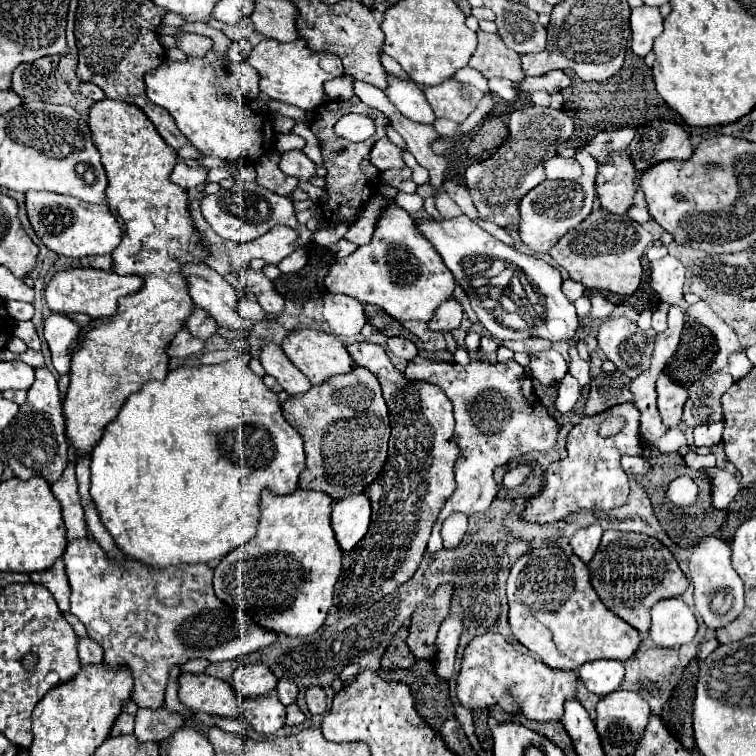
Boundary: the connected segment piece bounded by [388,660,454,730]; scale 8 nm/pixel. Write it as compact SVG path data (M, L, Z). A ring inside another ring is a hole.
M416 660L412 668L394 672L388 670L388 674L396 676L392 680L402 680L410 686L418 714L434 730L440 730L440 726L448 718L454 718L454 706L450 702L448 682L432 674L432 664L428 660Z

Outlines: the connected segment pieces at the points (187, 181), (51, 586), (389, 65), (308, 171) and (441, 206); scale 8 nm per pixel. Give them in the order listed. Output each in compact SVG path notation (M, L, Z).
M178 162L176 168L172 170L170 180L174 184L182 186L184 190L192 190L198 184L204 184L206 182L206 176L208 176L208 170L202 168L202 166L188 166L184 162Z
M58 558L56 564L52 564L52 568L44 570L44 572L36 572L30 574L30 580L36 584L42 584L50 590L50 594L54 596L58 608L62 614L68 612L68 600L70 600L70 584L66 578L66 568L64 568L64 560Z
M381 50L380 52L380 61L385 69L391 74L394 74L398 78L410 79L408 74L402 70L402 67L390 56Z
M288 150L288 152L284 152L280 156L278 166L280 166L280 170L284 174L296 176L300 182L308 182L308 178L316 174L314 162L302 150Z
M442 192L442 194L436 196L436 208L438 208L440 214L446 216L446 218L454 218L456 214L462 212L462 210L456 206L456 202L450 200L450 196L448 196L446 192Z

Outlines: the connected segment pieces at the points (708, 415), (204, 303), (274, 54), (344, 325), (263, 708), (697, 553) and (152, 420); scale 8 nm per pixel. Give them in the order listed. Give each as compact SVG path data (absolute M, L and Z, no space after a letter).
M714 372L710 376L704 376L696 380L688 388L688 400L684 404L684 424L690 428L696 428L700 424L708 422L722 422L722 408L720 408L720 396L734 384L732 376L726 372Z
M188 264L184 276L190 280L190 296L194 304L200 306L218 324L218 328L234 332L246 328L236 310L238 296L230 282L226 282L206 264Z
M300 38L294 42L288 42L288 44L282 44L276 40L262 40L258 46L252 48L248 62L260 76L258 84L260 84L262 94L266 94L268 98L278 100L278 102L298 106L306 112L312 112L320 104L324 104L326 94L324 94L322 84L326 80L332 80L332 78L338 78L344 74L342 62L336 54L312 52L312 50L308 50L306 42Z
M326 294L322 314L330 326L330 332L342 338L360 334L362 326L366 324L362 304L356 298L344 294Z
M274 694L260 698L242 698L240 706L246 722L260 734L276 734L284 726L286 708Z
M704 536L690 558L690 580L694 584L694 606L708 628L722 628L732 622L744 608L744 586L732 568L730 546L718 536Z
M240 354L238 358L232 358L222 364L214 366L198 366L198 368L178 368L168 372L168 376L160 382L146 382L140 392L128 398L128 402L122 406L118 418L114 418L106 430L100 442L92 450L92 462L90 462L90 496L92 502L100 514L102 524L110 532L114 544L132 560L138 560L140 564L152 568L152 570L166 570L170 566L186 566L186 564L202 564L210 562L214 558L226 556L230 550L242 546L256 534L258 526L258 500L262 490L270 490L276 496L294 494L298 490L298 476L306 466L304 456L304 440L296 432L294 426L290 426L280 410L278 396L264 386L262 378L252 374L248 366L250 356Z

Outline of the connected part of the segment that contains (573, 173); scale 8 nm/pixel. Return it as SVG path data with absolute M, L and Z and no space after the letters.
M554 156L544 162L548 178L562 178L562 180L578 180L582 176L582 166L572 158Z

